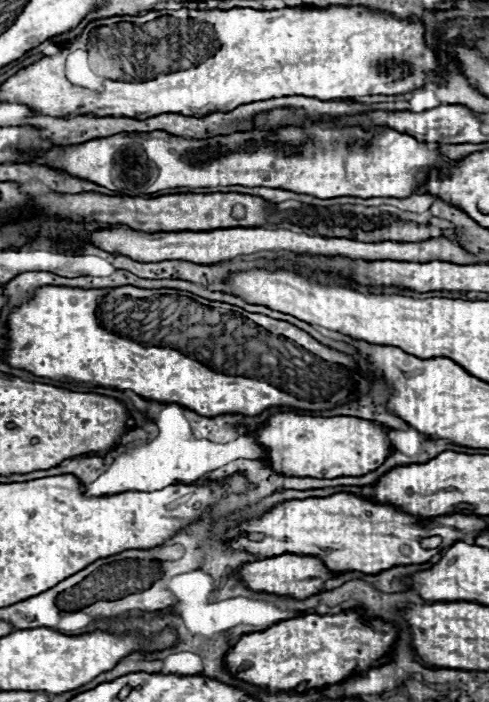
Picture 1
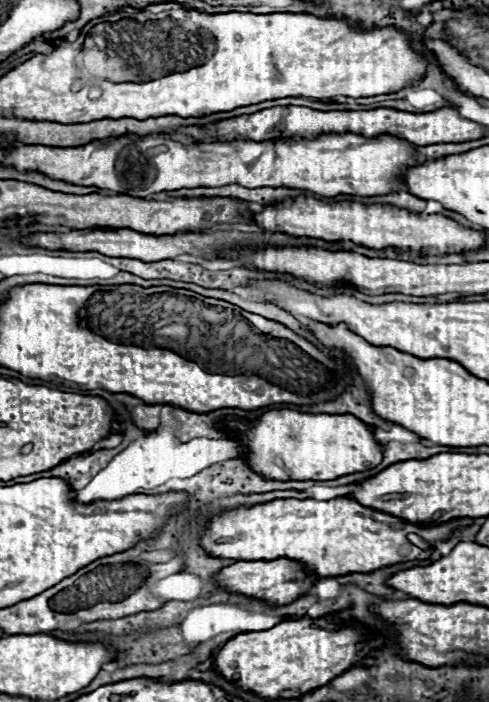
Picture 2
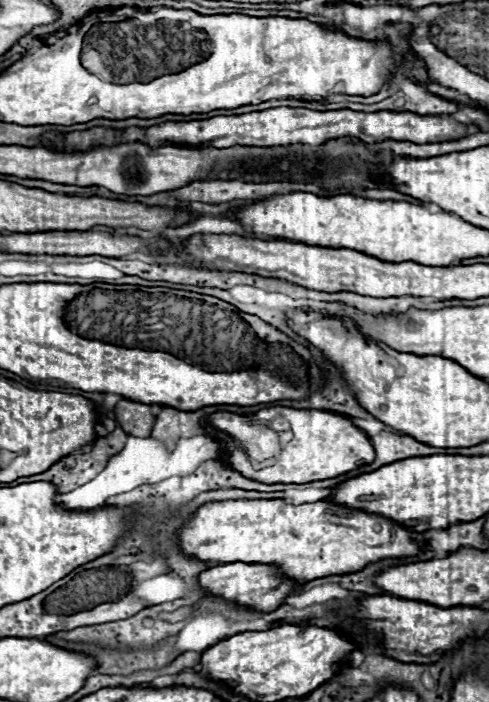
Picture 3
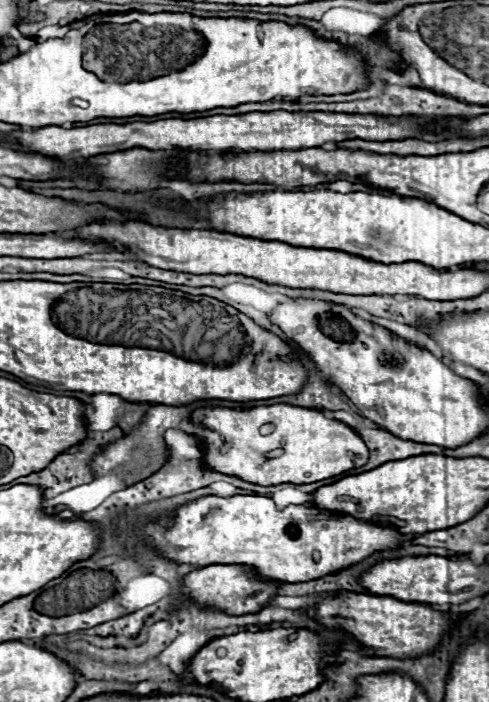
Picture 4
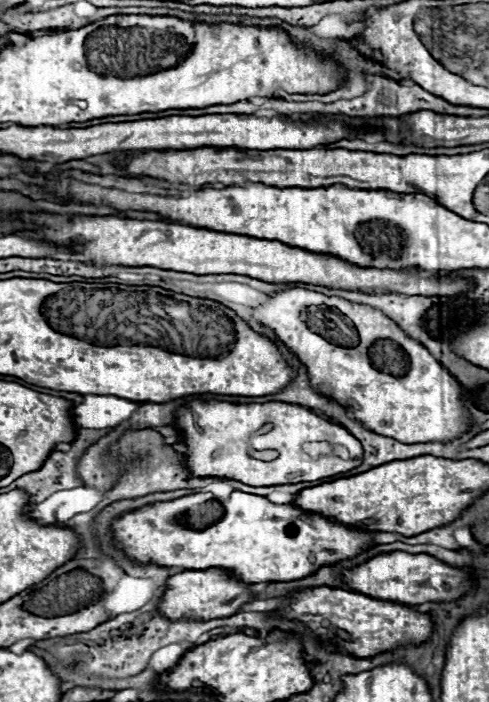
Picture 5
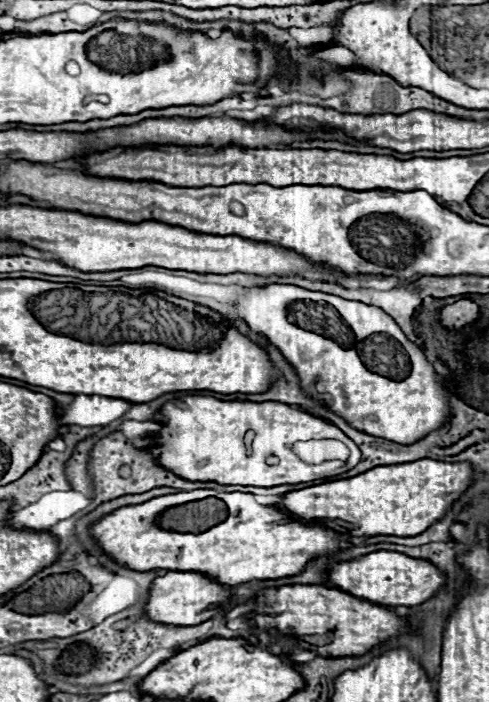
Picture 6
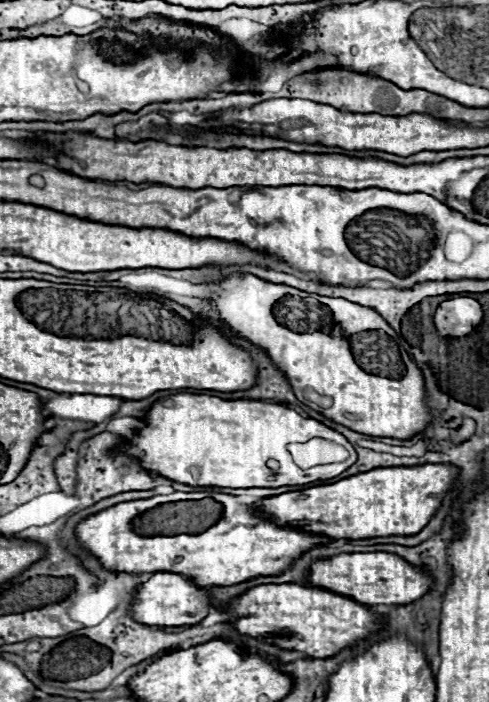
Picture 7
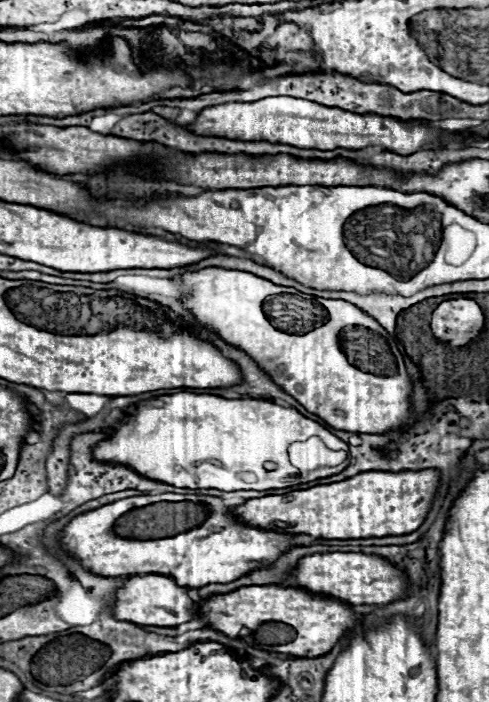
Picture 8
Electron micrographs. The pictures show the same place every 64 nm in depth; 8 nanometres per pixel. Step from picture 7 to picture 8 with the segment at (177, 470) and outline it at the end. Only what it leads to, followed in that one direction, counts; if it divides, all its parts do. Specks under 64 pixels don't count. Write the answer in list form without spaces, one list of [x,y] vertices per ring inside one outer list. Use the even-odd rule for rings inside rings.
[[[178,392],[168,396],[158,396],[154,400],[140,402],[134,414],[126,414],[124,422],[108,434],[106,442],[100,442],[94,450],[94,458],[100,462],[126,462],[126,466],[134,466],[138,474],[146,474],[146,478],[154,478],[158,482],[172,484],[176,488],[216,488],[224,492],[234,490],[274,490],[274,488],[288,488],[296,484],[306,484],[318,478],[330,478],[340,474],[350,460],[338,466],[324,466],[312,470],[308,476],[302,476],[298,468],[294,468],[288,460],[286,448],[292,442],[302,442],[310,436],[322,438],[328,446],[340,446],[348,450],[348,444],[332,434],[322,424],[302,416],[294,408],[284,408],[268,400],[226,400],[212,394],[192,394],[192,392]],[[264,462],[276,462],[276,470],[266,470]]]

